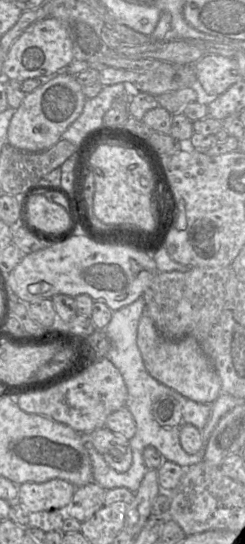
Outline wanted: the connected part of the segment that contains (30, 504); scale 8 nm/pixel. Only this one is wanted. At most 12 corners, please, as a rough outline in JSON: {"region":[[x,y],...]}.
{"region":[[63,479],[26,482],[17,501],[30,513],[61,509],[76,488]]}

